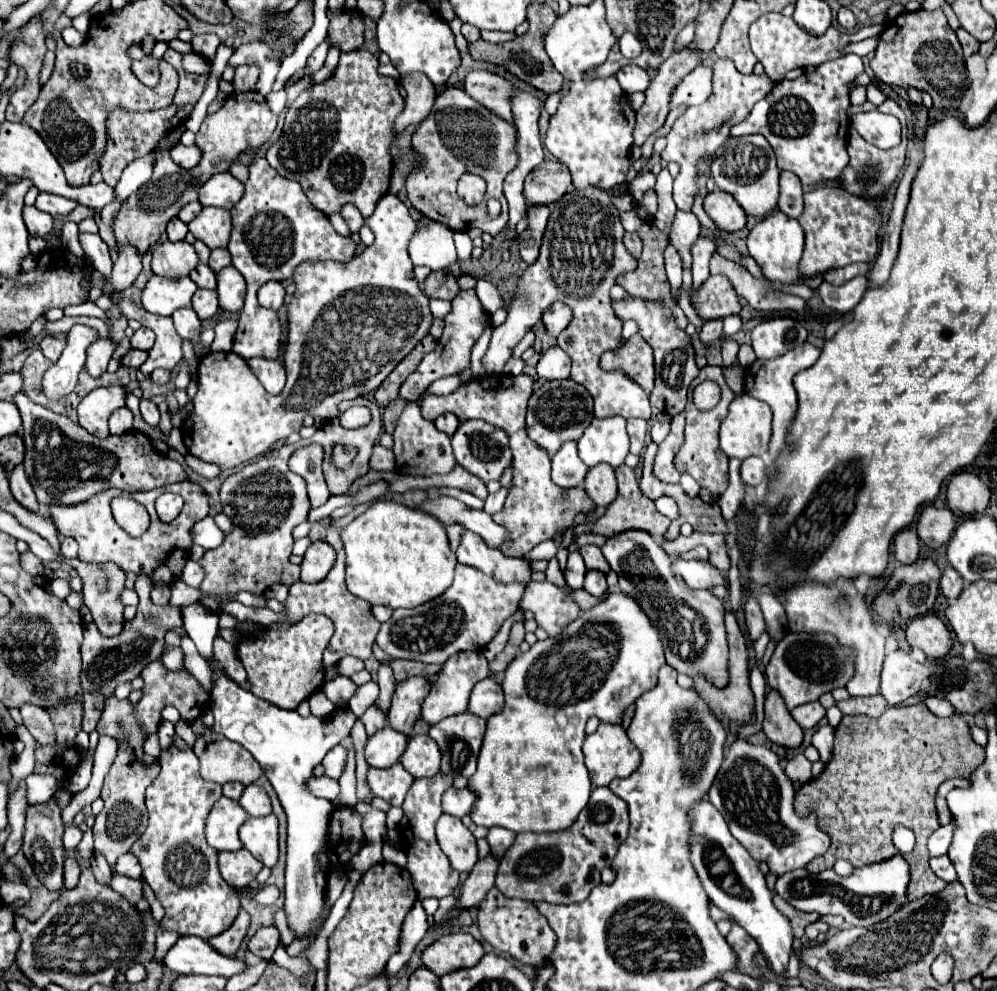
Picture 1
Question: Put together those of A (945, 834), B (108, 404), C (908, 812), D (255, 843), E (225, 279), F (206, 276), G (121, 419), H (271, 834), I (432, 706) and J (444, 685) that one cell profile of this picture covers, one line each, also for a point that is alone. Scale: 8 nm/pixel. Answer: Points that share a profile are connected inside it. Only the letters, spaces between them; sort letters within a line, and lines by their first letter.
A
B
C
D H
E
F
G
I J

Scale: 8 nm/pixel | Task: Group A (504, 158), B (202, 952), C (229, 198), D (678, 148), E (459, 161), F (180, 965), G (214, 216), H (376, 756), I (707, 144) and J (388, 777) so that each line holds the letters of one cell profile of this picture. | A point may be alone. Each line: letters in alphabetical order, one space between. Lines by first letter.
A E
B F
C
D I
G
H
J

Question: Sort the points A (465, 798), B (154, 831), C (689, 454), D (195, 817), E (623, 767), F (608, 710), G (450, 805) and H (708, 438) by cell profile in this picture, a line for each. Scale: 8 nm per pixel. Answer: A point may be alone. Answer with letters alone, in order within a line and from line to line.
A G
B D
C H
E
F

